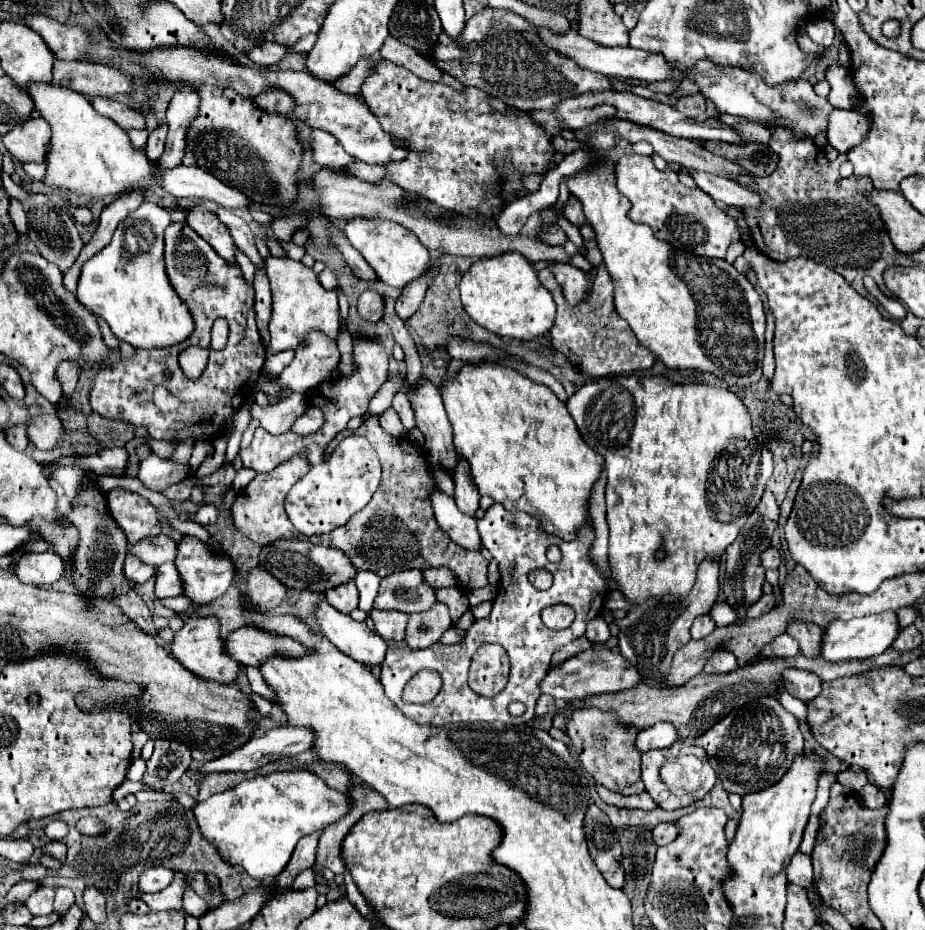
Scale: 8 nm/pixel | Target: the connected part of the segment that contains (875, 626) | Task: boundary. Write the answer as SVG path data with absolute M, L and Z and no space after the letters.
M883 612L883 614L871 614L865 618L853 618L853 620L835 620L835 624L827 626L823 634L823 644L821 644L821 658L831 660L831 662L849 662L849 660L867 660L883 654L895 638L901 632L901 624L895 612Z

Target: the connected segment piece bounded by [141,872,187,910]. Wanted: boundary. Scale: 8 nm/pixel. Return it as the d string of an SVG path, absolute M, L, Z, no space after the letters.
M175 872L171 886L157 894L141 894L141 900L149 906L149 910L183 910L183 886L187 878L183 872Z

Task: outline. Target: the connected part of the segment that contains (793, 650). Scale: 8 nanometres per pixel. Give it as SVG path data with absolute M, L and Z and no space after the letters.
M781 634L779 638L775 638L775 642L769 642L763 652L763 656L767 658L789 658L789 656L797 656L799 654L799 644L795 638L787 636L787 634Z

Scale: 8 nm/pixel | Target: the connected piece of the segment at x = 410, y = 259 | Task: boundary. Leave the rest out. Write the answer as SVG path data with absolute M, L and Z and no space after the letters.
M355 216L355 218L343 220L343 234L361 252L361 256L375 270L379 280L391 288L401 290L413 278L421 276L425 272L429 260L431 260L429 250L419 242L419 238L411 230L399 226L397 222L377 220L377 218L367 218L367 216Z

